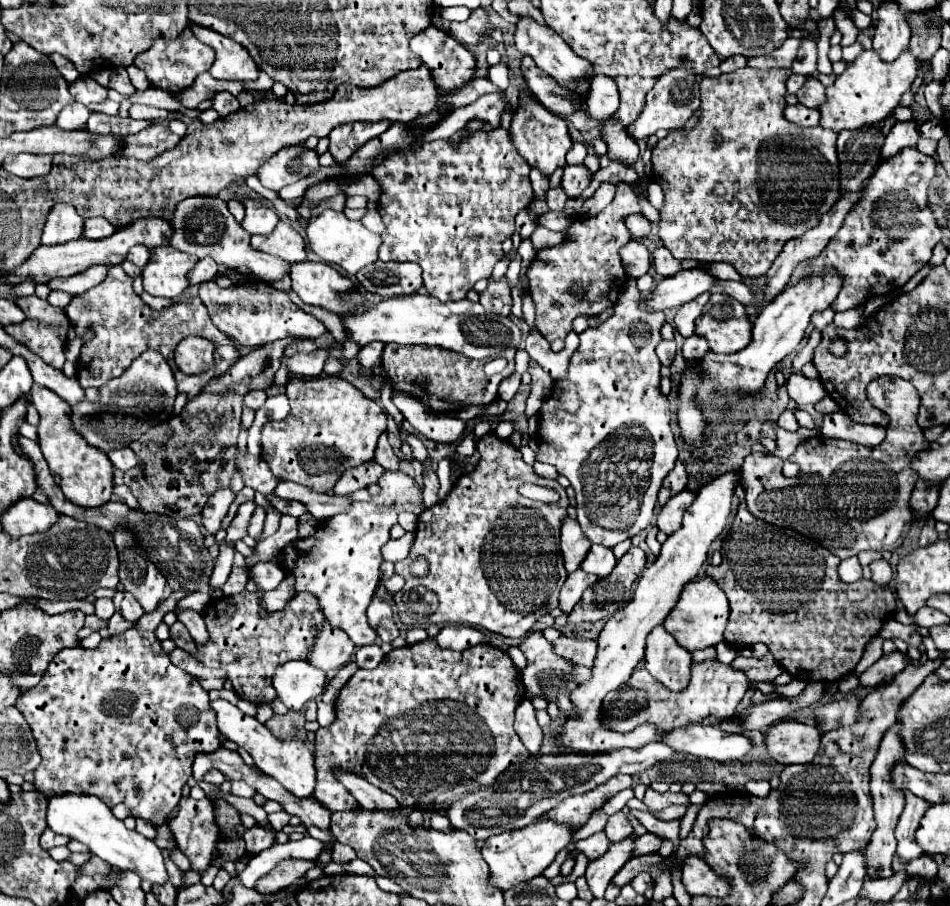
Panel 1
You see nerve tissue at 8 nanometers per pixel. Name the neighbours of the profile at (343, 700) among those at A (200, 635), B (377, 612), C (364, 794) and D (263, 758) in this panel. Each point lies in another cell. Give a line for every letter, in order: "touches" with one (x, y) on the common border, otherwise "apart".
A: apart
B: apart
C: touches (367, 781)
D: touches (315, 768)

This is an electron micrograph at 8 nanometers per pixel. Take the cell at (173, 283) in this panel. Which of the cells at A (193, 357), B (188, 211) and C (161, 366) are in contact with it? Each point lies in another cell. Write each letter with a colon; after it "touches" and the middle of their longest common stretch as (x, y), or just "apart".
A: apart
B: touches (184, 252)
C: apart

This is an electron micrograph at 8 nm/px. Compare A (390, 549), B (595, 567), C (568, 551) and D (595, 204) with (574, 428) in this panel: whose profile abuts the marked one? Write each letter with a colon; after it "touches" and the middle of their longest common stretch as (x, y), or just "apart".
A: apart
B: touches (602, 545)
C: touches (583, 532)
D: apart

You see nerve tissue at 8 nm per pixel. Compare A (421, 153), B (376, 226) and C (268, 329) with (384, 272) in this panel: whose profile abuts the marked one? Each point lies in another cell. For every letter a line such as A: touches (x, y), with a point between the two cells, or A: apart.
A: touches (406, 261)
B: apart
C: apart

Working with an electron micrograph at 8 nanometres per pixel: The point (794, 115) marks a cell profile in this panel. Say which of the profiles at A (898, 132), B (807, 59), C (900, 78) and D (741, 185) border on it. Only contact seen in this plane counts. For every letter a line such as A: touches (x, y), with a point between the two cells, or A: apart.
A: apart
B: apart
C: touches (819, 116)
D: touches (790, 121)

